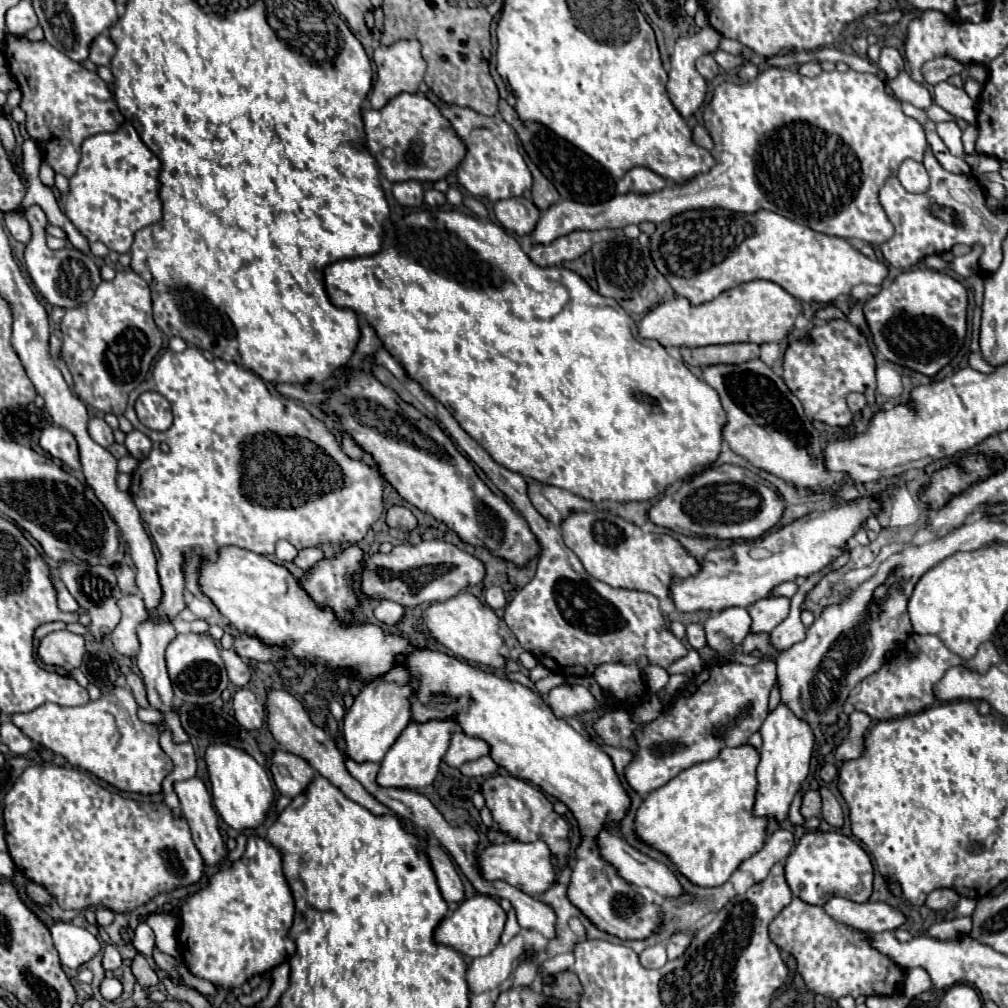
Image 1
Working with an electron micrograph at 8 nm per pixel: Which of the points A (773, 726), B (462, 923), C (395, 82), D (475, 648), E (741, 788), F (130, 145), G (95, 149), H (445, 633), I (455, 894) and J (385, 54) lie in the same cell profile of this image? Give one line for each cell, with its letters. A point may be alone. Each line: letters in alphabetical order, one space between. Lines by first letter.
A
B
C J
D H
E
F G
I

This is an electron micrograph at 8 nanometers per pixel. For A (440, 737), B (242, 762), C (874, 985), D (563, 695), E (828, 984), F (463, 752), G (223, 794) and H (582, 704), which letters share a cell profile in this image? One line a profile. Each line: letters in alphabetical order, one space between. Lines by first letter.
A
B G
C E
D H
F

